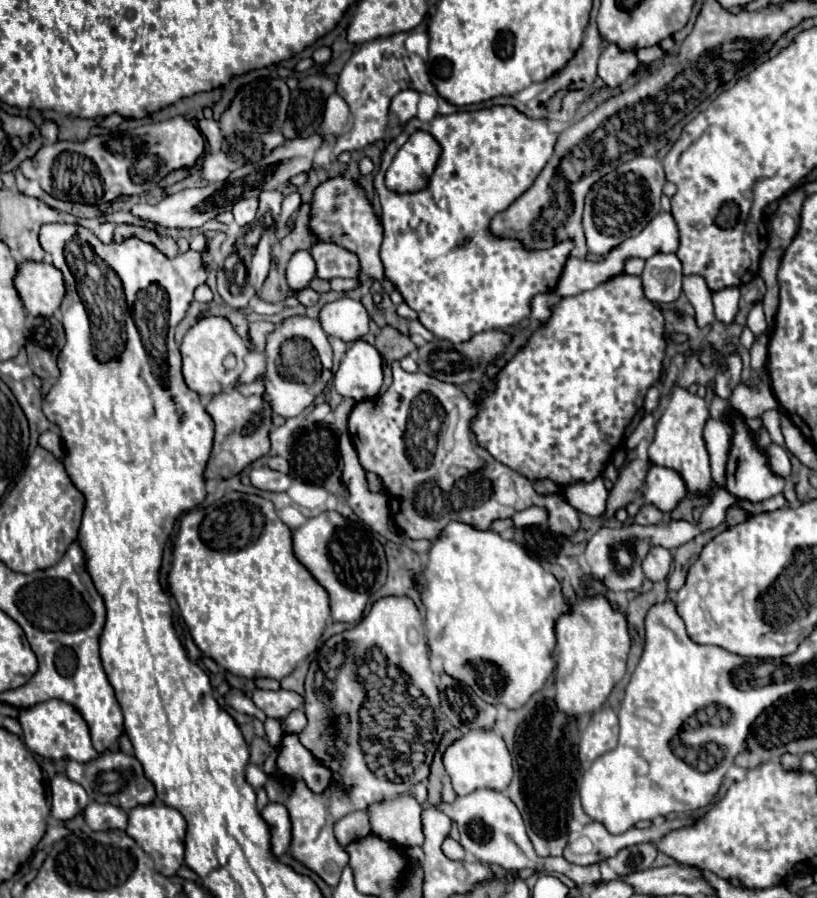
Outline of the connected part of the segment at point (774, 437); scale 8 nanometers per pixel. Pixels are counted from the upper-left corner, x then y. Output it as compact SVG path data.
M767 410L763 414L763 426L769 430L769 436L771 436L771 442L779 444L779 446L785 446L785 440L783 440L783 434L781 434L781 420L779 420L779 410Z

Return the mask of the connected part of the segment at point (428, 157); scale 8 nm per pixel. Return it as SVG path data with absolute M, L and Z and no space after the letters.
M413 132L387 168L385 186L397 194L423 190L437 168L439 156L441 146L429 132Z

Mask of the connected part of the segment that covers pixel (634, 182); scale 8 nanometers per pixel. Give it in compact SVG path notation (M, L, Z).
M637 156L621 164L615 172L609 172L601 180L597 180L585 196L583 210L583 228L589 252L595 256L605 256L623 240L637 236L645 228L645 224L649 224L649 220L661 210L659 198L663 184L665 174L661 162L657 158L645 156Z

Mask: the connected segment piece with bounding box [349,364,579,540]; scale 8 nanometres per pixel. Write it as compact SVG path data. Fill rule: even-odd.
M393 364L393 382L385 394L373 400L361 400L351 410L351 440L357 450L359 462L365 470L379 474L383 480L383 490L391 498L391 520L399 534L421 540L437 538L439 532L451 522L467 522L479 530L487 530L493 520L511 518L529 506L545 506L549 510L549 528L553 532L573 536L579 530L579 514L567 504L563 494L541 496L535 492L533 482L523 474L511 470L509 466L497 462L485 448L481 448L473 436L471 422L477 418L477 402L471 400L459 386L439 382L423 372L409 374L399 364ZM421 488L421 510L415 510L415 496Z

